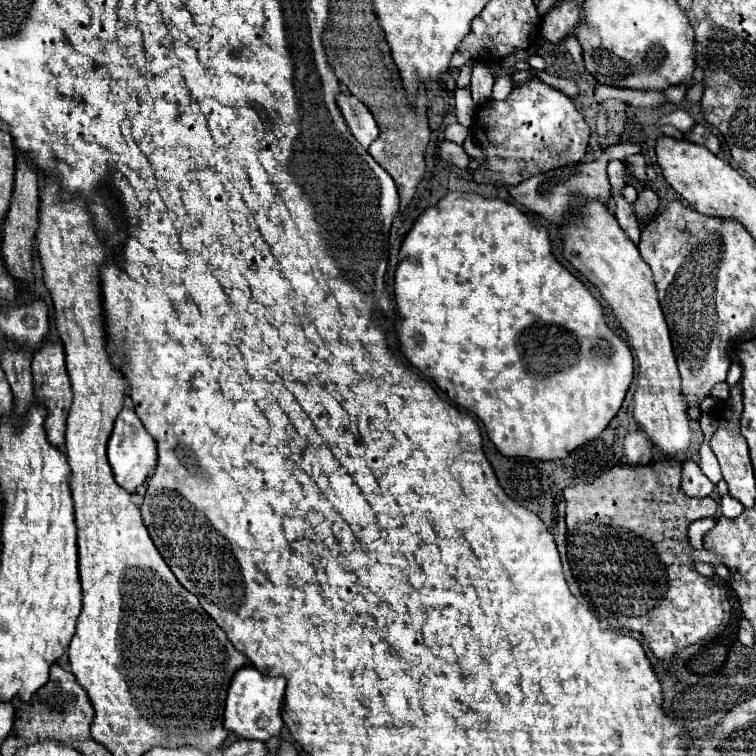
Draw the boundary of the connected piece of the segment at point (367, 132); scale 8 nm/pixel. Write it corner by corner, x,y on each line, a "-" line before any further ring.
347,93
337,95
337,107
339,107
349,131
353,133
353,137
367,149
369,143
379,137
379,127
373,119
371,111
355,95
347,95

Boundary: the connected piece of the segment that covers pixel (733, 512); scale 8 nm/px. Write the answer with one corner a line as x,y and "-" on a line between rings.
723,495
721,497
721,511
723,511
725,517
733,519
733,517
737,517
743,511
743,505
737,499
733,499
731,495

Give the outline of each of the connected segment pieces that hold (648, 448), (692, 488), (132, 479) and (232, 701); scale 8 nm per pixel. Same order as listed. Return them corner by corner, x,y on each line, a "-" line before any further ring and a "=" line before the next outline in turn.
637,429
625,437
625,463
645,465
653,459
653,445
645,431
=
691,459
683,461
683,475
681,475
681,487
685,495
689,497
707,497
715,489
715,485
703,475
699,465
=
123,409
119,413
119,417
115,419
115,429
111,433
107,453
109,453
109,463
111,463
115,481
119,483
119,487
123,487
129,493
135,493
137,487
145,483
145,479
151,475
151,471
157,465
157,445
155,445
153,437
145,431
145,427
139,421
139,417
135,415
135,411
131,411
131,409
=
245,665
237,669
237,673
231,679
231,687
227,693
225,703
225,729
257,741
267,741
271,735
279,735
283,727
281,709
283,709
283,697
285,697
287,679
285,677
267,677
261,675
255,667

